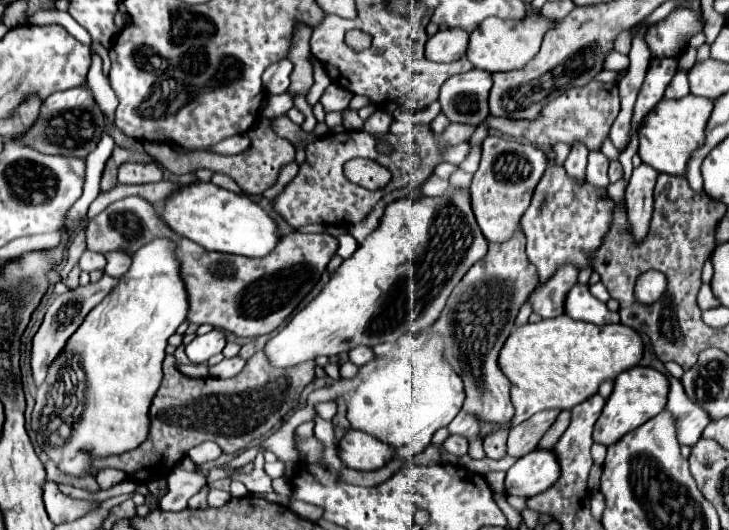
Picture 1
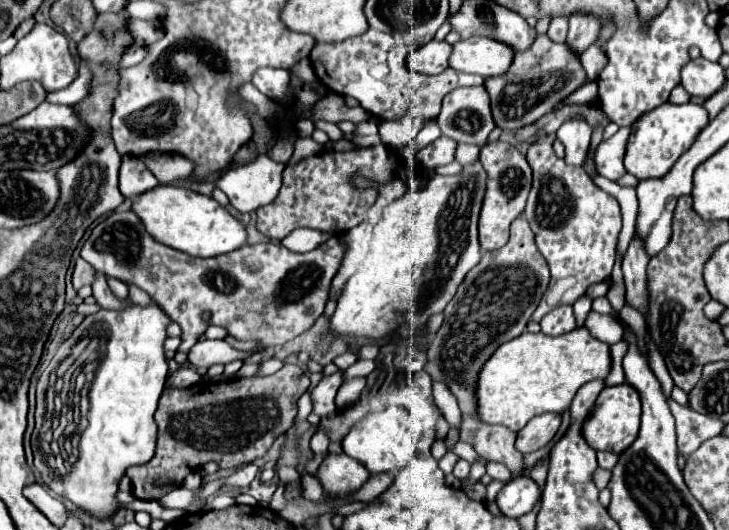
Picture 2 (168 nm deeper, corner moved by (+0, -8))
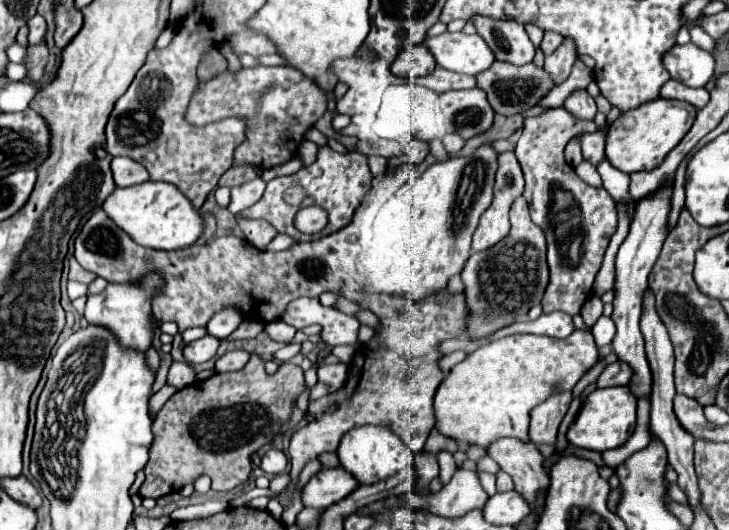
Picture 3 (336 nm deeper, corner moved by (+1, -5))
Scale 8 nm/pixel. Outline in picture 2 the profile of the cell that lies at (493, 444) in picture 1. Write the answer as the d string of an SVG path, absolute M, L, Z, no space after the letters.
M487 463L487 475L491 475L493 479L509 481L511 471L509 471L509 467L505 467L503 463Z

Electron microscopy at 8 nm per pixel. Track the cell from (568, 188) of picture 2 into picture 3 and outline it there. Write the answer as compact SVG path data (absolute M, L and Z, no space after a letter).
M558 106L558 108L546 110L538 116L528 116L524 120L522 136L516 144L516 158L520 162L520 168L522 168L524 180L526 180L524 198L530 204L532 220L544 230L546 242L548 242L550 282L548 282L548 288L542 298L542 308L544 308L544 312L560 310L570 316L580 314L584 302L590 298L592 284L600 270L604 252L608 248L612 234L616 232L616 226L618 226L618 210L616 210L616 202L612 200L612 196L608 196L608 192L604 188L594 188L594 186L586 184L582 178L578 178L574 168L564 160L566 144L574 136L584 134L584 132L596 132L594 120L576 120L572 114L568 114L568 110L564 110L564 106Z

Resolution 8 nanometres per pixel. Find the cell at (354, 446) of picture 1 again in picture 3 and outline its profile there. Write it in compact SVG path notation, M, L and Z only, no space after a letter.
M342 468L322 470L312 476L312 480L302 488L300 496L304 500L304 508L326 510L328 506L346 498L356 486L358 482L354 480L354 476L344 472Z

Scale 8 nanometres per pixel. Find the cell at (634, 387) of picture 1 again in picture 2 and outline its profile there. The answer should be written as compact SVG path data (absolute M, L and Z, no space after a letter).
M621 383L615 387L605 387L589 415L583 427L583 437L595 451L611 451L621 453L625 451L635 439L639 431L641 421L641 397L637 395L635 387L629 387L629 383Z

